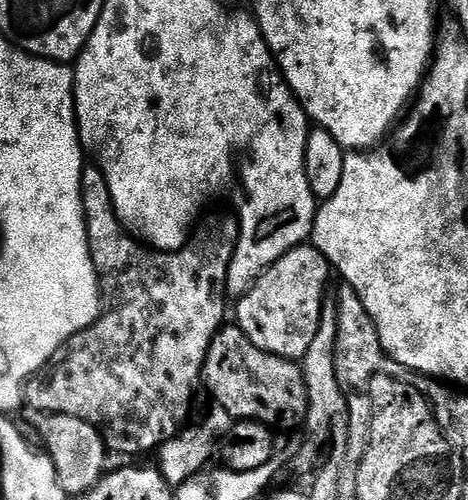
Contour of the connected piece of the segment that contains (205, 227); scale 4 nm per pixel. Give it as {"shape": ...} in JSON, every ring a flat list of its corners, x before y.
{"shape":[[85,166,80,196,88,248,94,261,96,278,100,280,104,308,96,322,67,339,54,357,46,361,43,369,25,383,24,401,36,411,69,415,92,423,99,428,109,452,144,455,147,451,155,452,181,434,182,425,192,411,196,390,201,390,204,362,212,338,225,322,228,270,232,254,236,251,236,242,240,239,240,220,232,213,216,215,208,220,205,218,195,228,186,249,157,251,124,230,112,204,106,177,99,166]]}

